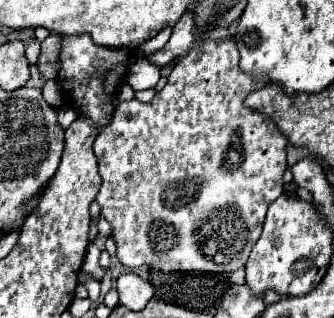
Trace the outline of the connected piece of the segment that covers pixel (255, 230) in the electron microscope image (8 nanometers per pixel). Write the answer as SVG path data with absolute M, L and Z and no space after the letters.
M234 39L224 41L206 41L196 45L194 49L190 49L190 53L186 53L176 67L172 69L168 83L164 85L162 91L156 93L156 97L150 103L142 103L138 99L132 101L122 101L116 105L114 109L114 117L108 123L108 127L104 127L100 131L100 135L94 141L94 153L98 157L98 169L100 169L100 177L102 177L102 185L100 191L96 195L96 203L100 205L100 213L102 217L112 225L112 239L116 241L116 257L120 259L120 263L128 269L140 267L140 265L148 265L154 271L196 271L196 273L222 273L228 275L240 267L246 265L248 255L254 247L254 243L260 239L262 233L262 225L264 225L264 217L266 217L266 209L270 205L270 201L274 201L278 195L282 195L282 175L286 171L286 137L276 129L276 125L264 117L262 113L250 111L242 105L244 97L256 89L260 89L264 83L260 81L252 81L252 77L248 77L246 73L240 73L238 69L238 49Z

